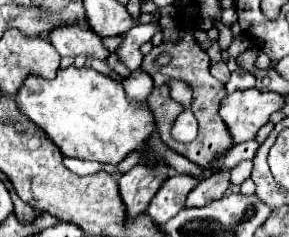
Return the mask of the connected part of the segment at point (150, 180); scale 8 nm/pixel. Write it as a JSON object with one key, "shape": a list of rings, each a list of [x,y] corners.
{"shape":[[[136,164],[132,170],[128,170],[120,180],[118,180],[118,190],[120,198],[126,206],[126,218],[134,220],[140,216],[152,196],[158,192],[162,186],[164,178],[168,178],[168,166],[148,166],[148,164]]]}

